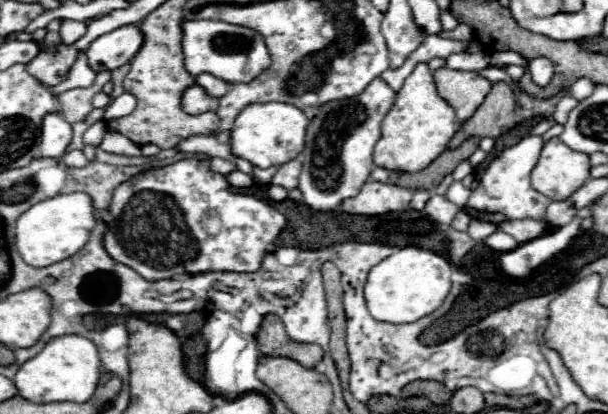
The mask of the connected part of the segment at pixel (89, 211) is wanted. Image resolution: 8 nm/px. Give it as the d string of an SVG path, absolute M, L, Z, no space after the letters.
M67 193L45 199L25 211L17 221L17 249L31 267L49 267L81 251L95 227L93 201L87 193Z

